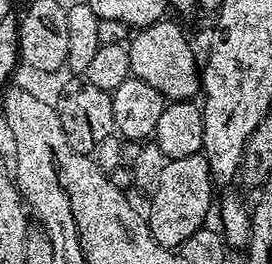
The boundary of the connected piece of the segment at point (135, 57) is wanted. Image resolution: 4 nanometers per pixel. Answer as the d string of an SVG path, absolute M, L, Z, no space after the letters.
M161 20L137 29L127 43L130 52L132 77L158 88L158 92L168 102L186 102L195 99L202 90L202 70L196 66L196 54L184 35L184 30L176 22Z

